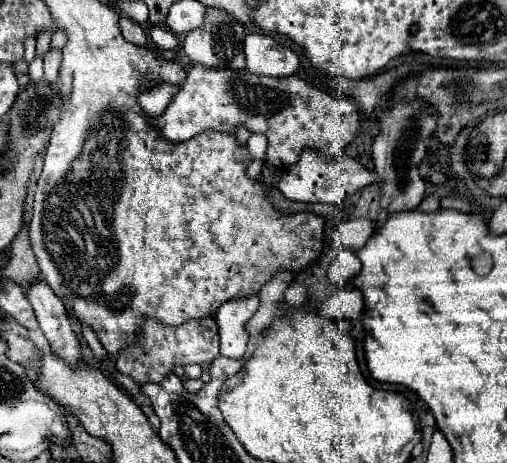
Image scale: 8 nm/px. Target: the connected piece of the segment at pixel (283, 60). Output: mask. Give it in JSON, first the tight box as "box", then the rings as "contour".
{"box":[245,32,299,76],"contour":[[[251,32],[245,36],[247,70],[261,76],[291,76],[299,68],[299,58],[287,46],[275,42],[271,34]]]}

